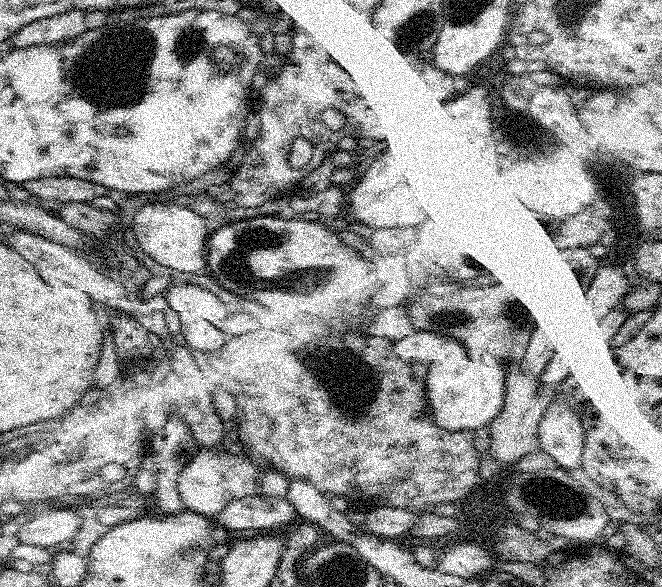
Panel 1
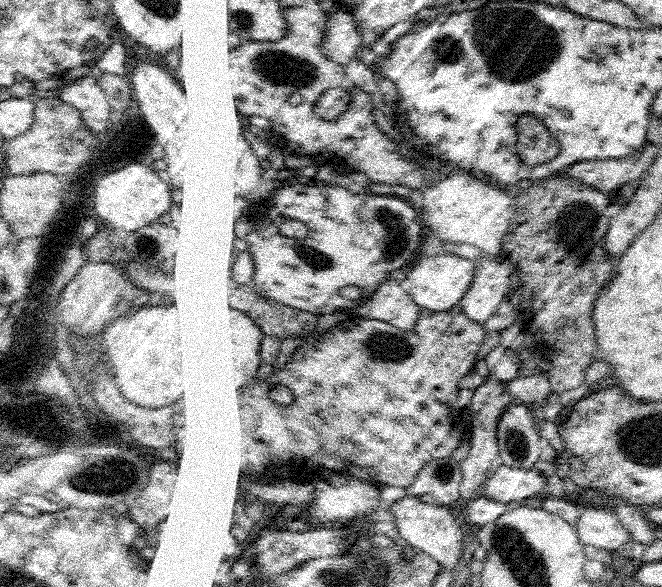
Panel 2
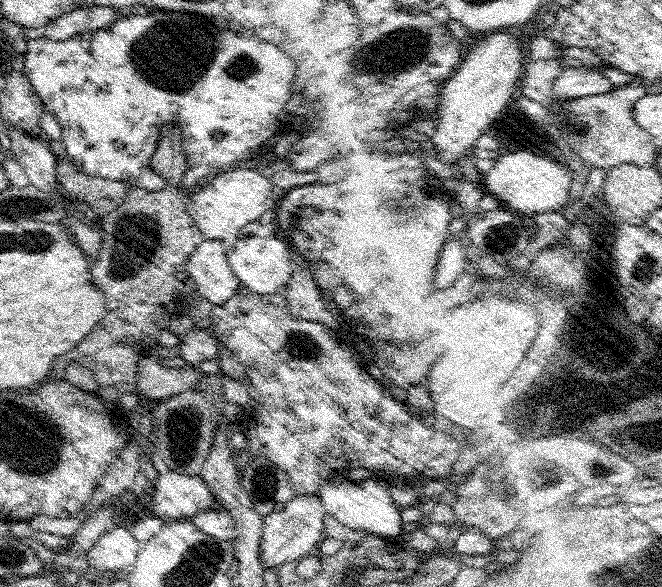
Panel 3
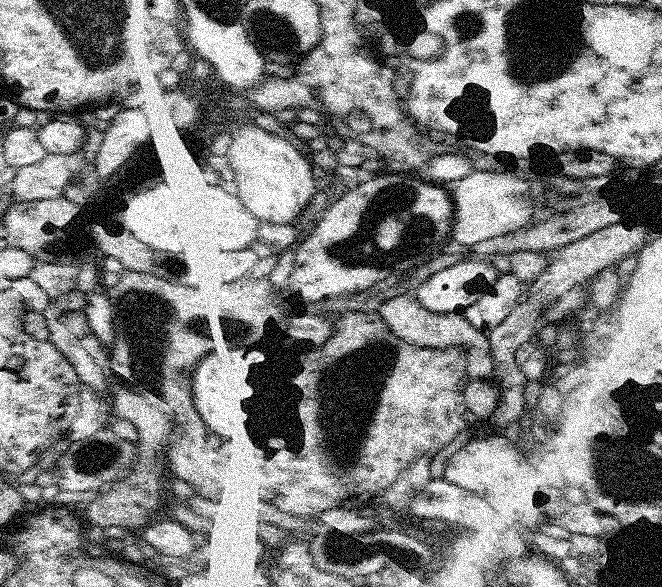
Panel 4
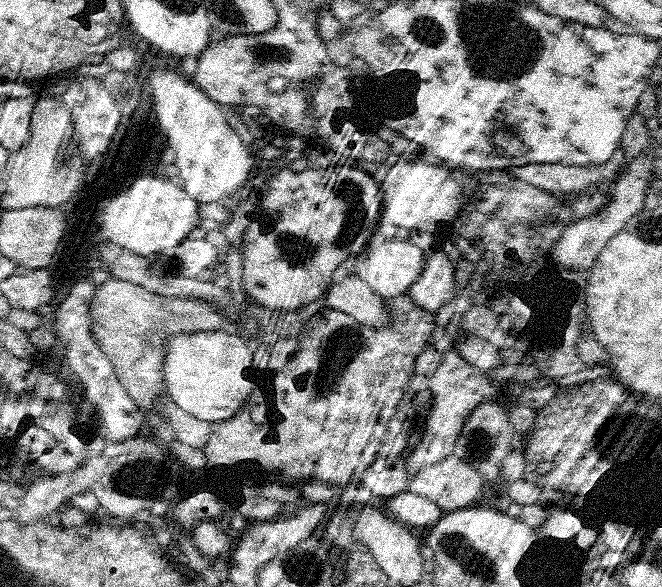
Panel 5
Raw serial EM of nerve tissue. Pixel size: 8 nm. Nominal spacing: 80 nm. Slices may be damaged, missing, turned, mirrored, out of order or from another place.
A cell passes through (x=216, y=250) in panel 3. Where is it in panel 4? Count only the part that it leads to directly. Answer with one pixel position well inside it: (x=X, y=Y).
(x=487, y=312)

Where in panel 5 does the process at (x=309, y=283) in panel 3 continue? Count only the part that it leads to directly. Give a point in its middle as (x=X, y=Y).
(x=352, y=295)

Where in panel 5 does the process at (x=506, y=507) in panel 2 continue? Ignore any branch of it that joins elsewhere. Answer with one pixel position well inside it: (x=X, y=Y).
(x=414, y=510)

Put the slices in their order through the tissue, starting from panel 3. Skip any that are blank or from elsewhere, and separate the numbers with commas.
3, 2, 5, 1, 4

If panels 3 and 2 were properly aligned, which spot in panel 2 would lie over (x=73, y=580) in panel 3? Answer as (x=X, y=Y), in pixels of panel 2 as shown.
(x=643, y=555)

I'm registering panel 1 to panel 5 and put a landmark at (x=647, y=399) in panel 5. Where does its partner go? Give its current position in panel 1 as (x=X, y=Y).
(x=33, y=423)

